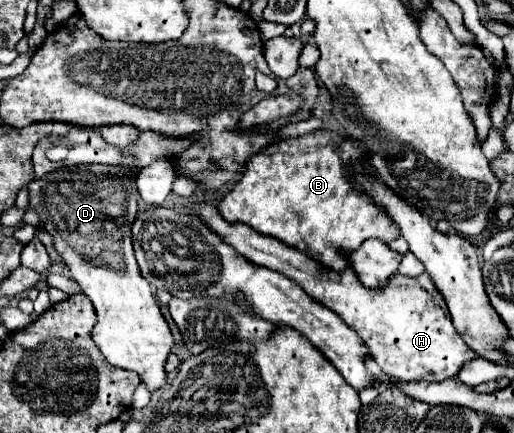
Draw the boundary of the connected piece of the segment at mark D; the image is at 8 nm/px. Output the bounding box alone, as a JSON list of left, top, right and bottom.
[29,171,173,393]

